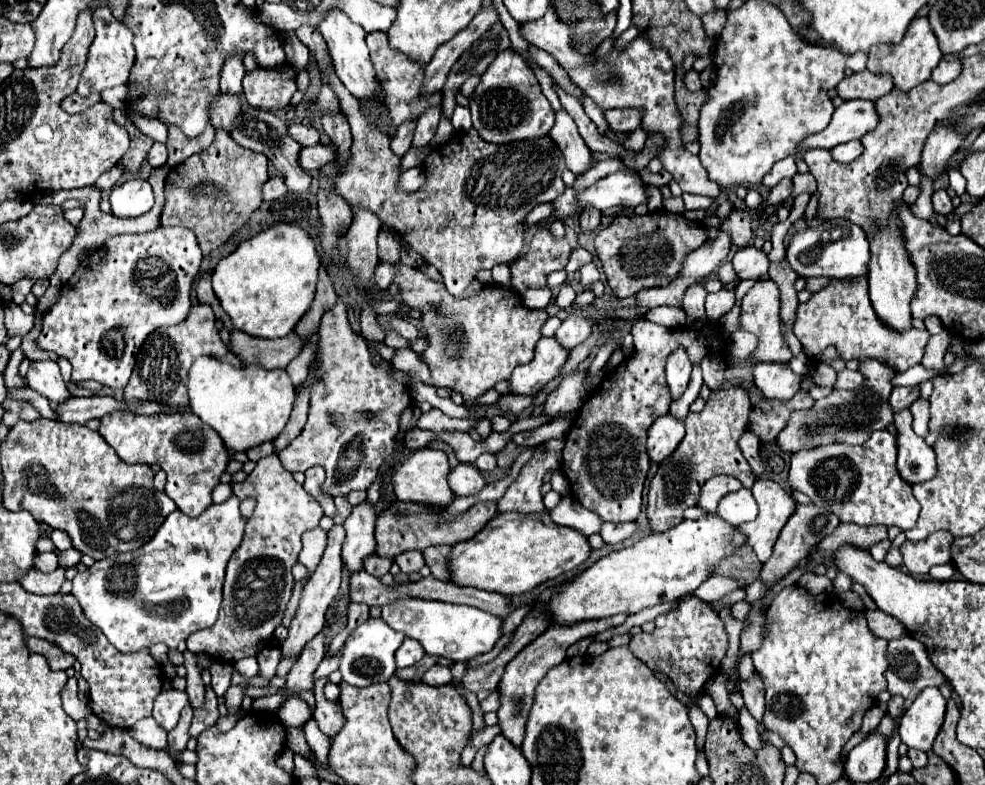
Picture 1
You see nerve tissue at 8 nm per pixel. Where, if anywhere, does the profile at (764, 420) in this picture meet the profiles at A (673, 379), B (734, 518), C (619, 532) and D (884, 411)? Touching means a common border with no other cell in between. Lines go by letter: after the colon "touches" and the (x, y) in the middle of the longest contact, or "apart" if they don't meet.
A: apart
B: apart
C: apart
D: touches (789, 418)

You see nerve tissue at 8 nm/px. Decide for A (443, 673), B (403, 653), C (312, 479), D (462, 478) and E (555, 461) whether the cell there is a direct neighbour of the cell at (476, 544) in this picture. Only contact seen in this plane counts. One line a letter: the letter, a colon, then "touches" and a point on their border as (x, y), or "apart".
A: apart
B: apart
C: apart
D: apart
E: touches (520, 512)

